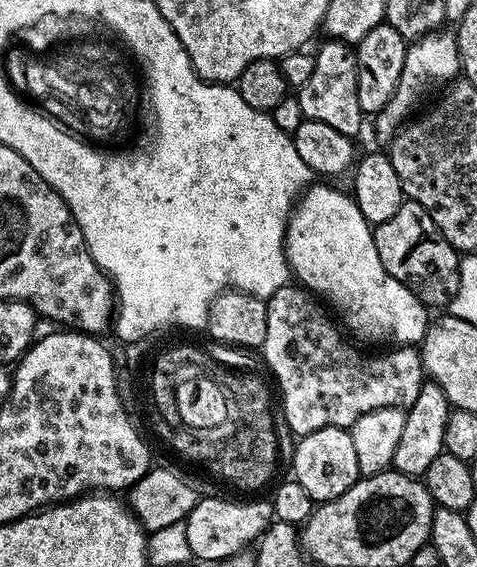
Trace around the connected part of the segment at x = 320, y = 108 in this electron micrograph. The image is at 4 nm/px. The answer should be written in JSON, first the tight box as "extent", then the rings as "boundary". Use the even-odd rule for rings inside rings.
{"extent":[297,39,365,138],"boundary":[[[327,39],[324,42],[315,53],[313,76],[297,91],[301,111],[306,120],[326,123],[328,127],[341,131],[341,135],[358,138],[365,115],[357,103],[357,59],[354,48],[344,41]]]}

